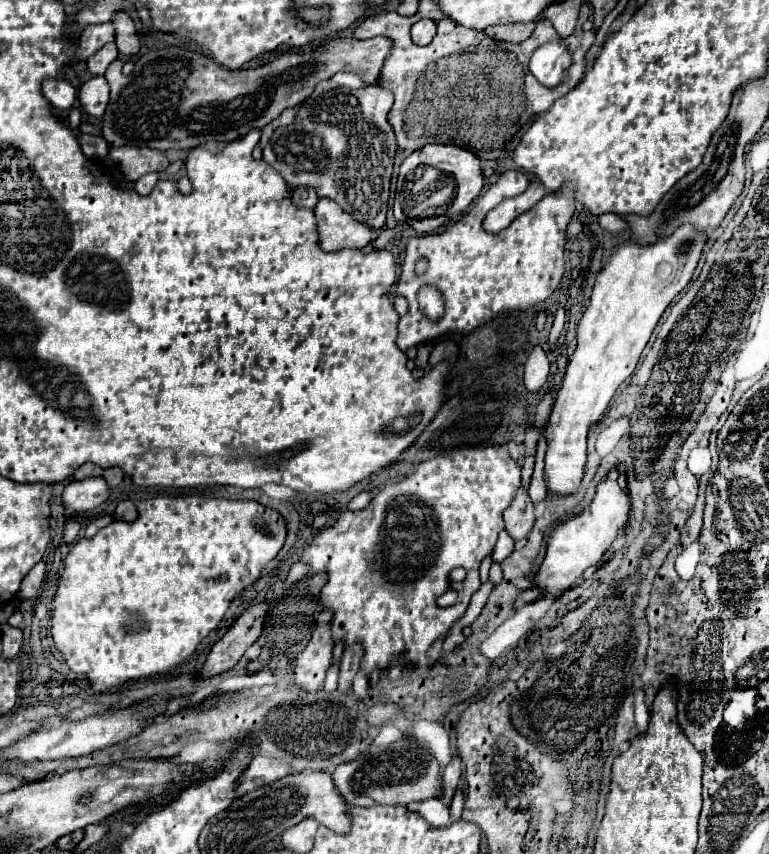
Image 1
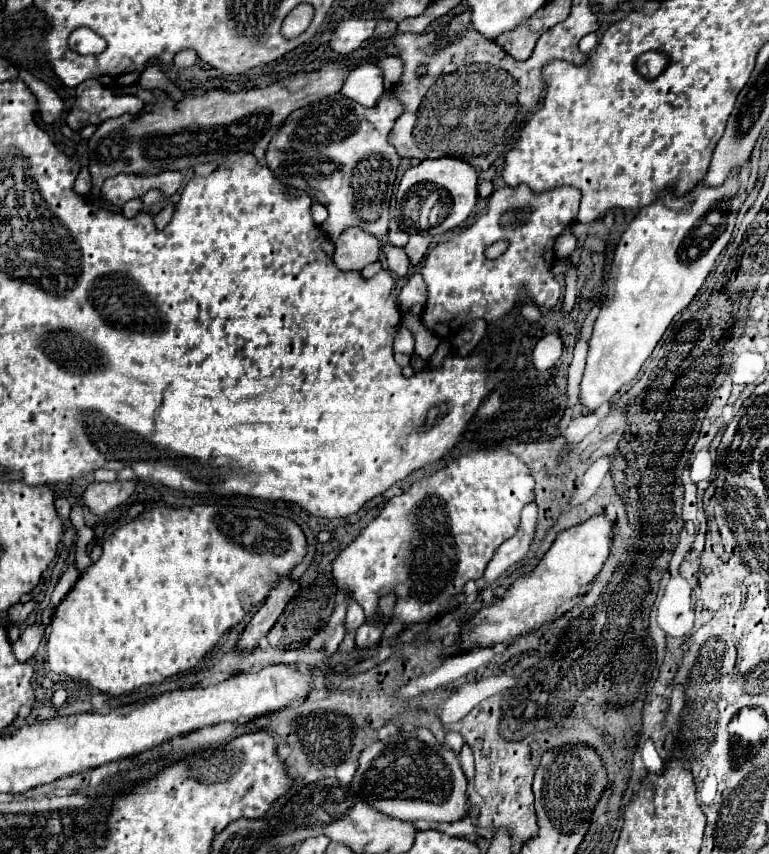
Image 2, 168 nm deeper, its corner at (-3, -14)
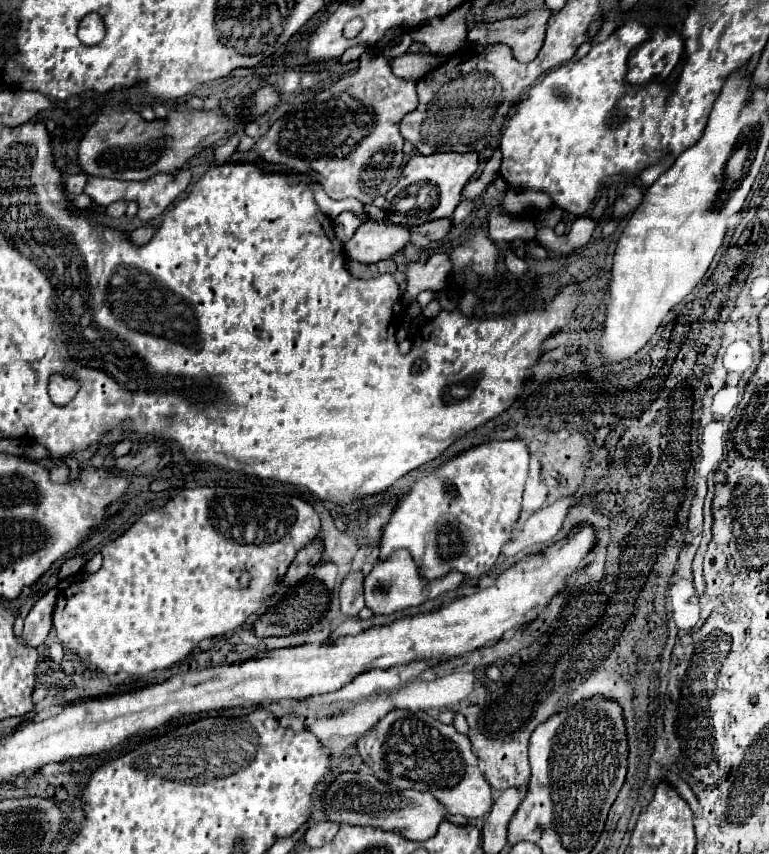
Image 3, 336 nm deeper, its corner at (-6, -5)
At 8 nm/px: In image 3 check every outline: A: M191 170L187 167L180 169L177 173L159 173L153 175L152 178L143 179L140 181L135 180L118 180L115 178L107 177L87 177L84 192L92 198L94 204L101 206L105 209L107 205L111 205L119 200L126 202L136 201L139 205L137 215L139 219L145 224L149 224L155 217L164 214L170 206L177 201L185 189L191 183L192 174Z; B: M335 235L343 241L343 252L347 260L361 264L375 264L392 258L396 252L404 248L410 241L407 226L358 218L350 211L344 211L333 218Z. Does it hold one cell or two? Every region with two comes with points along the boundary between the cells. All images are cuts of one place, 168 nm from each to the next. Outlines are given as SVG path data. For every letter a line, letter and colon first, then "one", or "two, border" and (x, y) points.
A: one
B: two, border (365, 221), (353, 232), (343, 243)

